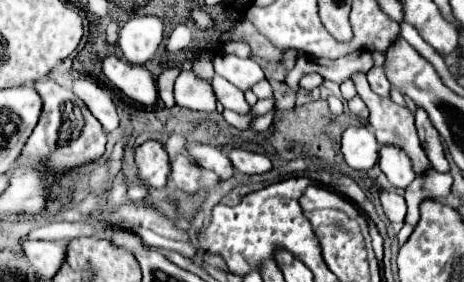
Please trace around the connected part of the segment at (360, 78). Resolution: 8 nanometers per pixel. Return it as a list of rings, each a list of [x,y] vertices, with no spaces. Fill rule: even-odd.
[[[353,75],[351,77],[355,81],[355,87],[357,87],[357,93],[359,97],[365,101],[365,105],[369,107],[369,125],[379,141],[379,145],[401,145],[401,149],[405,149],[405,153],[409,153],[411,161],[413,161],[413,171],[415,173],[421,173],[421,169],[425,169],[425,165],[429,165],[429,159],[425,157],[425,151],[417,139],[417,131],[415,131],[415,119],[413,119],[413,113],[407,109],[407,107],[401,107],[397,103],[393,103],[391,99],[387,97],[379,97],[371,91],[369,83],[367,83],[367,77],[365,75]]]

